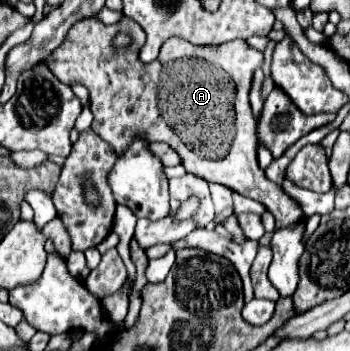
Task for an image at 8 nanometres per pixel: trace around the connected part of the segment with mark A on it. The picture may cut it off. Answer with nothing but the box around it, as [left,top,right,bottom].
[43,16,303,228]

